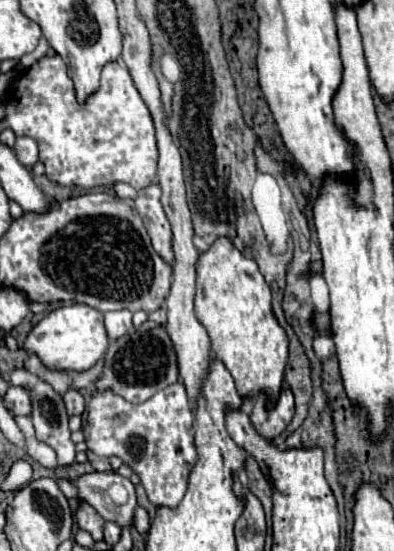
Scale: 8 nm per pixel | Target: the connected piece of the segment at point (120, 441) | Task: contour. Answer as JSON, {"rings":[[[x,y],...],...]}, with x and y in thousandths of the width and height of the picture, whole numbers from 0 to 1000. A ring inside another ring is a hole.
{"rings":[[[459,693],[404,708],[363,733],[332,733],[287,708],[246,708],[236,701],[211,788],[231,820],[246,828],[302,828],[327,846],[358,868],[373,904],[398,922],[444,922],[464,907],[500,820],[490,744]]]}

